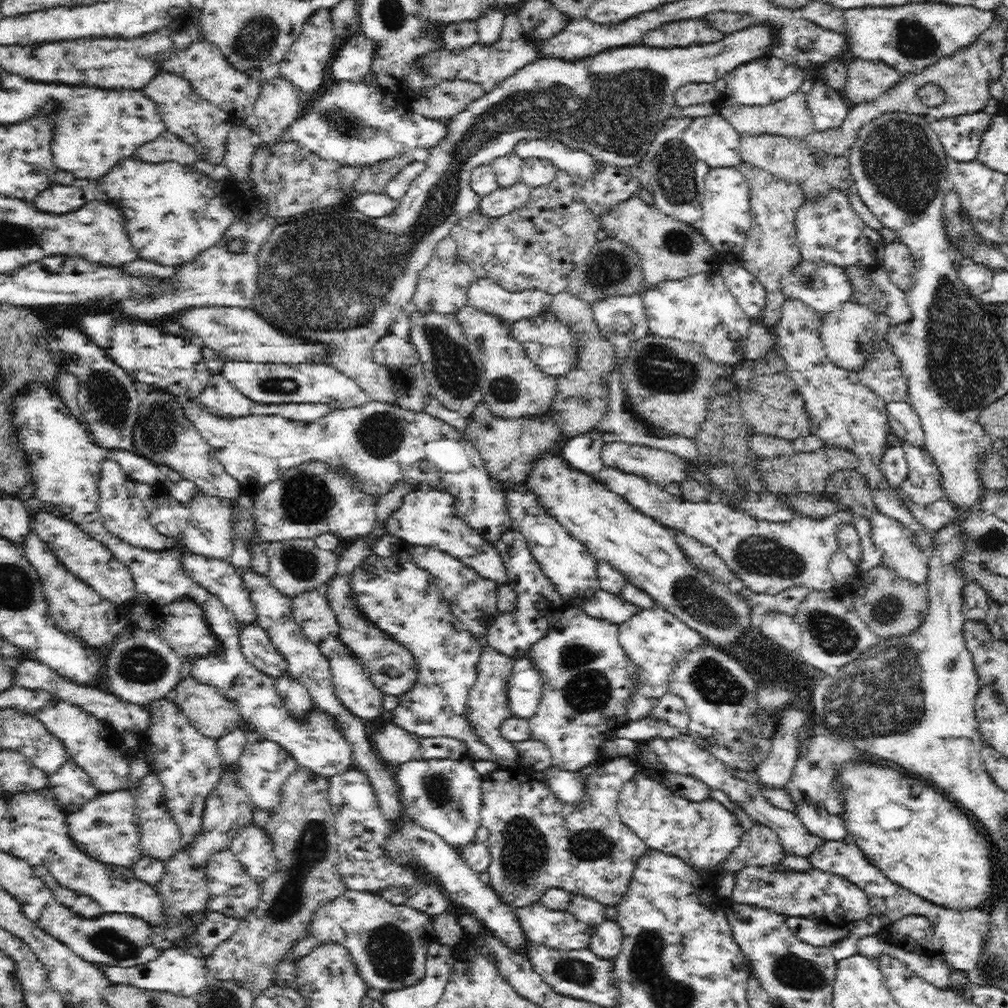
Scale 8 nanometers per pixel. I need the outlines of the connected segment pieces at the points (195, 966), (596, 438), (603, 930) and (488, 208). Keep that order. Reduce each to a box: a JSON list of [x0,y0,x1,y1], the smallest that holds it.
[[99,946,208,996],[561,428,606,474],[590,918,624,958],[480,182,532,216]]

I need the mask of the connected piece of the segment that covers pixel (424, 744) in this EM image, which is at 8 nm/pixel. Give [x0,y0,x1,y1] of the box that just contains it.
[415,736,475,762]

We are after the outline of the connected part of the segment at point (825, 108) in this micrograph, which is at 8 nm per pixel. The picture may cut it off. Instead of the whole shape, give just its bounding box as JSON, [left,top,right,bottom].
[807,79,850,132]

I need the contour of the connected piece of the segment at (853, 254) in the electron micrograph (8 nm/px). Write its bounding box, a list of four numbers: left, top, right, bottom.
[795,186,886,270]

